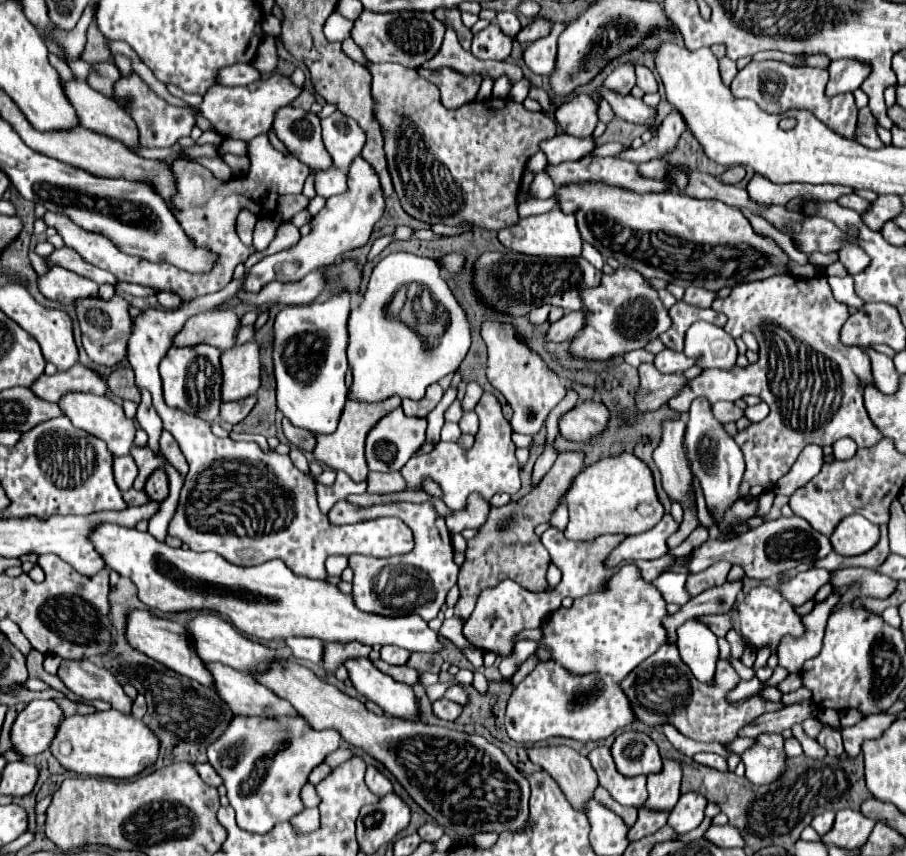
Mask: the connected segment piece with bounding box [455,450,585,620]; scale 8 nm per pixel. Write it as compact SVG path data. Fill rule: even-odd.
M581 450L559 452L553 468L525 498L521 498L519 502L509 502L507 506L501 506L501 508L491 508L485 526L479 528L477 536L467 542L467 556L459 570L459 582L457 582L461 590L461 598L455 606L455 616L459 616L461 620L467 620L475 608L479 592L495 586L503 578L511 578L519 582L521 586L525 586L527 590L535 590L535 592L545 590L547 586L545 572L549 564L549 554L533 530L537 524L551 520L559 500L563 498L563 494L567 492L567 486L571 484L571 478L575 478L575 474L581 472L583 458L585 458L585 452Z

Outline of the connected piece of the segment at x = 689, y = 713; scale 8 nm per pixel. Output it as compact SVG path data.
M663 644L657 654L641 662L627 678L621 682L621 688L631 704L635 718L647 726L661 728L665 724L675 726L681 734L697 740L697 742L721 742L729 744L739 736L739 730L755 718L755 714L779 710L781 704L763 700L761 694L749 696L741 704L733 704L727 700L727 694L741 682L739 674L731 666L729 660L719 658L717 670L711 682L699 682L689 666L681 660L675 644Z

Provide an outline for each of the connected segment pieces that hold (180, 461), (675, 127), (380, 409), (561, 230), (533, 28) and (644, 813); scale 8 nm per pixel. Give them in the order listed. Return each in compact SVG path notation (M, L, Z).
M165 430L163 434L161 434L161 450L163 450L163 454L165 454L165 458L175 466L175 468L179 468L181 470L181 474L185 476L187 474L187 462L185 462L185 456L181 454L181 450L179 450L179 444L175 442L175 438Z
M673 110L669 112L669 116L661 122L657 134L651 138L651 142L643 144L641 148L633 150L633 148L627 148L623 150L621 154L617 154L617 158L623 158L623 160L629 160L633 164L639 164L639 162L647 162L651 158L663 158L665 152L673 150L679 136L687 130L687 124L683 122L683 116Z
M399 396L381 400L381 402L357 402L357 400L347 398L347 404L345 404L341 420L339 420L339 428L333 434L313 434L317 440L317 444L311 452L313 458L333 470L343 470L353 482L363 482L369 472L369 468L365 464L365 454L363 454L363 438L367 436L367 430L371 430L371 426L375 426L375 422L383 414L395 410L397 406L401 406Z
M559 208L549 210L545 214L539 216L529 216L529 218L521 218L515 226L503 228L499 230L499 242L513 250L513 252L521 252L521 254L529 254L529 256L579 256L581 254L581 234L577 230L577 222L571 214L563 214Z
M537 16L531 24L527 24L519 34L517 34L517 40L523 42L523 44L531 44L535 42L537 38L543 38L551 32L553 28L553 20L545 18L545 16Z
M639 810L639 816L637 816L637 822L631 826L629 830L629 840L639 840L655 830L659 830L661 826L665 826L667 822L667 814L663 812L653 812L653 810Z

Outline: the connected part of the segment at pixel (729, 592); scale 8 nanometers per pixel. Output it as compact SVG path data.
M743 580L725 582L721 586L713 586L711 590L705 590L703 594L691 598L677 614L669 614L665 618L665 628L669 632L669 642L675 642L675 630L685 620L703 616L703 614L727 614L733 610L735 602L743 594Z

